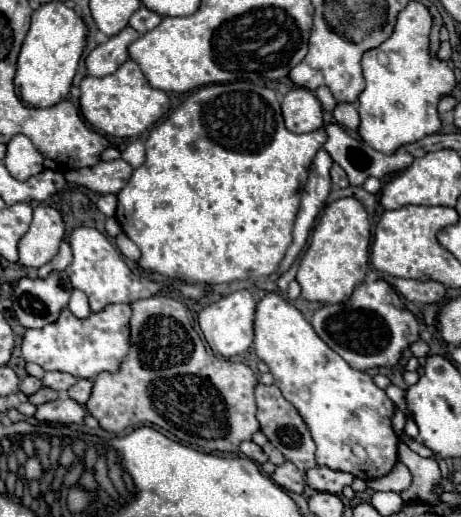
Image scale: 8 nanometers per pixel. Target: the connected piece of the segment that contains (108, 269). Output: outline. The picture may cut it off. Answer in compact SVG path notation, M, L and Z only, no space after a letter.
M78 227L78 229L74 229L74 233L70 235L68 241L72 245L74 259L66 267L66 273L70 275L74 289L80 289L88 295L92 311L100 311L108 303L132 303L132 301L138 301L144 297L152 297L166 285L166 283L156 283L142 275L134 275L128 269L128 265L120 259L118 249L98 229Z

